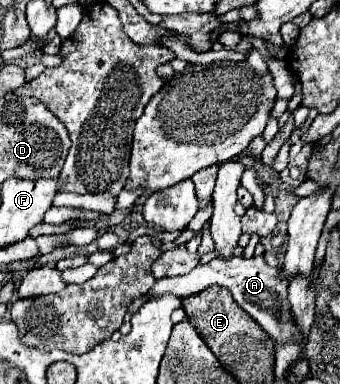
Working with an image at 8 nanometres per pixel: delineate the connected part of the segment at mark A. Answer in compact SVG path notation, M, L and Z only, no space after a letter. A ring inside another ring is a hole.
M234 256L230 262L224 262L220 258L214 258L208 264L198 264L192 272L184 276L174 276L174 278L160 278L156 284L146 292L146 298L158 298L160 294L176 294L176 298L186 298L192 294L202 292L204 288L218 284L224 286L232 292L236 304L248 312L274 340L288 340L292 334L296 334L296 326L290 318L288 310L288 282L278 280L280 268L270 268L264 260L264 256L254 256L250 260Z

